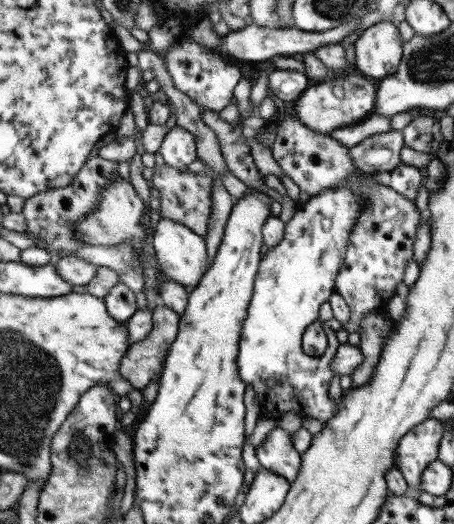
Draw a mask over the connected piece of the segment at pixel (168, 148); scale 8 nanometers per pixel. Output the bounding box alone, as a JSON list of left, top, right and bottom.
[159,125,198,171]

